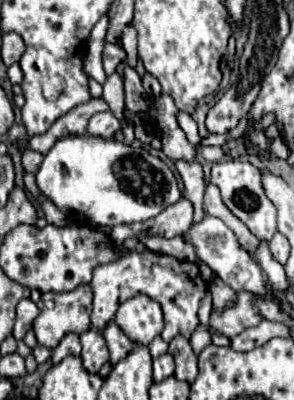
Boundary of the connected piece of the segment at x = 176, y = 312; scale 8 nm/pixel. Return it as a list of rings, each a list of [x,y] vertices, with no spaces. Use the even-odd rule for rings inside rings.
[[[145,249],[143,253],[137,253],[137,251],[129,253],[105,265],[97,265],[89,285],[93,289],[93,311],[91,311],[93,329],[103,329],[107,321],[115,317],[119,303],[123,303],[125,299],[137,293],[145,293],[157,303],[161,303],[163,307],[165,329],[161,337],[165,341],[171,341],[177,333],[181,333],[187,339],[191,337],[191,333],[199,327],[197,309],[199,309],[199,301],[205,297],[205,291],[207,291],[207,283],[201,279],[199,267],[195,263],[179,261],[171,255],[151,253],[149,249]]]

